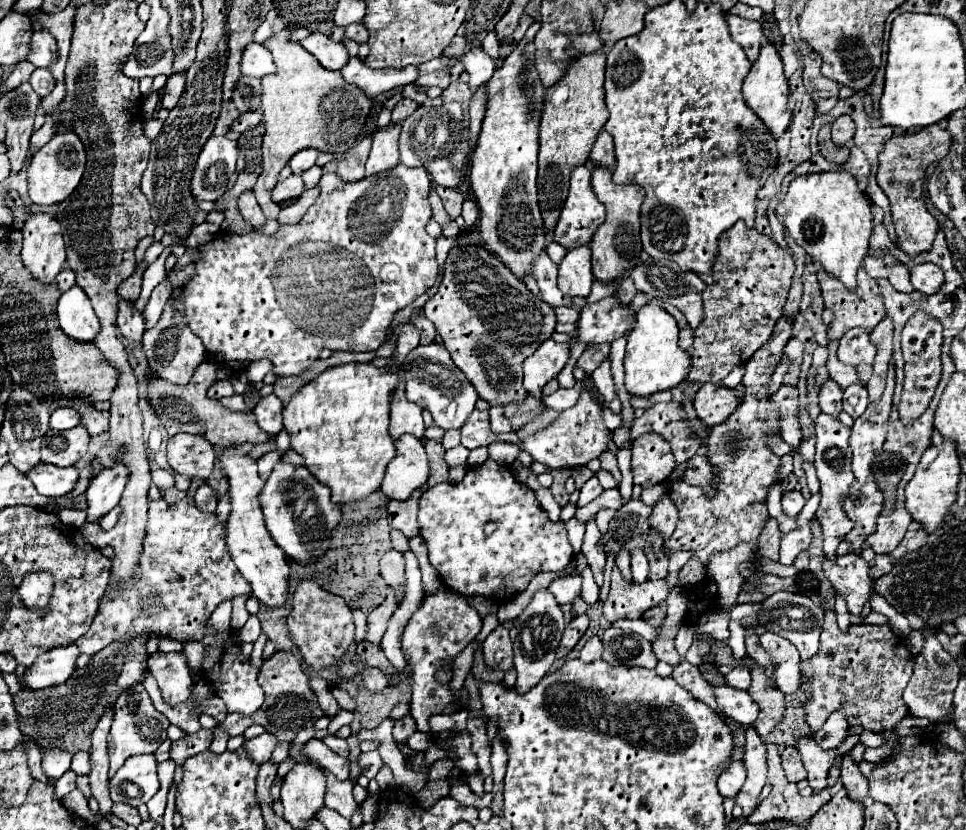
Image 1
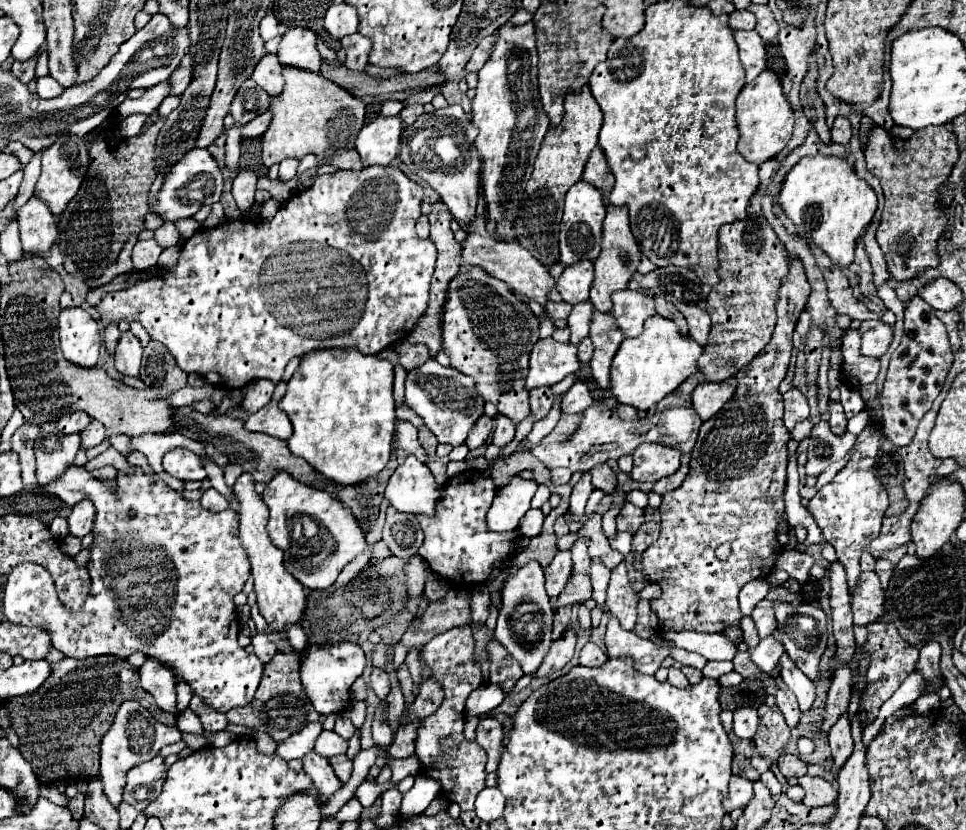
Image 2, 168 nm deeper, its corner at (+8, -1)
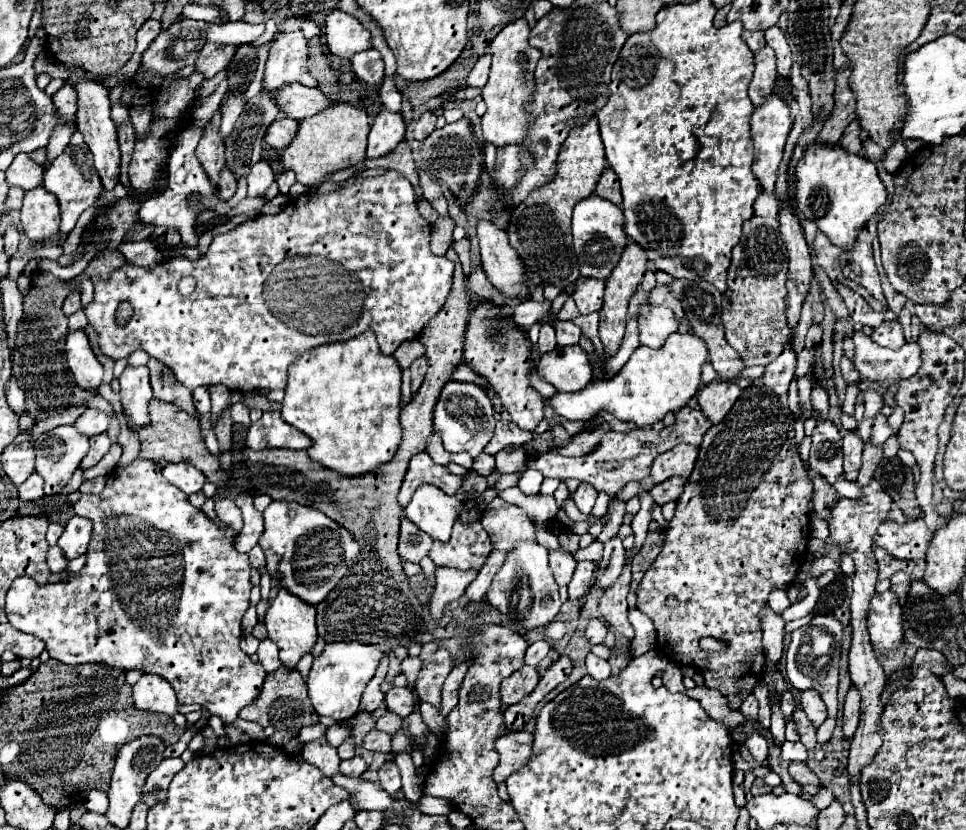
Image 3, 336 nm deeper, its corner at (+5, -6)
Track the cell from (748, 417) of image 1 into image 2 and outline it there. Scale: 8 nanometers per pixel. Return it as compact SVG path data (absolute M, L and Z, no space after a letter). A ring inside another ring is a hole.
M790 257L788 261L790 269L786 279L782 279L778 291L778 323L770 343L762 349L758 357L754 357L742 371L738 371L738 387L732 399L722 407L722 411L718 411L718 415L704 421L700 427L700 435L690 459L688 477L678 489L662 497L662 505L658 509L662 515L660 537L642 555L642 575L662 589L662 597L650 601L650 607L658 617L660 631L712 633L724 631L730 625L740 625L740 619L744 617L738 605L740 589L754 579L768 577L774 569L776 559L784 551L778 543L778 525L782 519L786 519L786 443L790 441L790 433L782 421L784 401L778 385L786 377L792 353L792 333L810 295L810 285L806 281L802 261L794 257ZM722 543L730 543L732 549L730 557L724 561L716 557L716 547Z

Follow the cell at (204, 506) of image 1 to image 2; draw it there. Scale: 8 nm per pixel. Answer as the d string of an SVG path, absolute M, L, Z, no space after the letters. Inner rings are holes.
M216 489L204 491L200 503L202 503L202 507L208 509L208 511L224 511L224 509L230 505L230 501L228 501L222 493L218 493Z

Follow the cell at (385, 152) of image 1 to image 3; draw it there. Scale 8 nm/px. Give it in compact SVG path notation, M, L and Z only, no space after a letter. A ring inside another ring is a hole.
M383 110L375 116L371 132L369 132L369 146L367 146L367 160L387 156L405 136L405 122L401 114Z

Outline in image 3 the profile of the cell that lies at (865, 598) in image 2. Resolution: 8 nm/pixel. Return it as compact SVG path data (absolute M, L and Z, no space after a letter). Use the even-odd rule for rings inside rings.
M891 590L877 592L871 598L869 614L867 614L867 630L875 650L897 648L903 640L903 624L901 624L901 606L897 596Z

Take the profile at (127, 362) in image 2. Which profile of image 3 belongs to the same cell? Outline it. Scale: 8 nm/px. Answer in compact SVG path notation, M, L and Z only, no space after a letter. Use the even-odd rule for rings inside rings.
M127 366L119 378L121 382L121 404L123 410L131 416L131 424L141 428L149 424L147 402L153 398L149 386L149 370L147 366Z

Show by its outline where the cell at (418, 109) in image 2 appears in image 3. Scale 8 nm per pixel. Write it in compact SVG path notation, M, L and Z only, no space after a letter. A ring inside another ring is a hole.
M423 112L421 118L415 122L415 140L423 140L431 134L431 130L435 128L435 114L433 112Z

